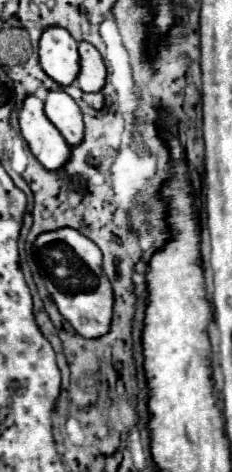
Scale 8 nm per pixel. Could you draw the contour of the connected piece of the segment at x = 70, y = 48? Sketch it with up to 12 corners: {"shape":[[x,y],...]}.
{"shape":[[50,26],[40,36],[40,66],[62,86],[76,80],[70,32]]}

